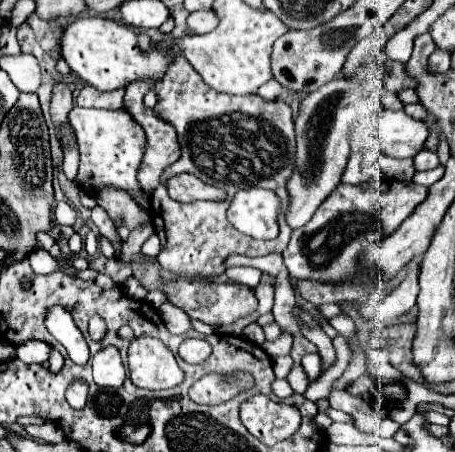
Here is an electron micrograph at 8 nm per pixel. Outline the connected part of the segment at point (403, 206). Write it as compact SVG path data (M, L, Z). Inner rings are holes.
M391 182L387 190L339 184L335 192L319 204L313 218L293 232L291 242L283 252L289 276L331 282L353 278L359 274L359 252L369 248L371 242L389 236L413 212L413 208L425 200L425 196L425 186L405 182Z

